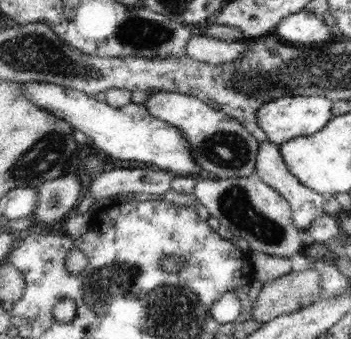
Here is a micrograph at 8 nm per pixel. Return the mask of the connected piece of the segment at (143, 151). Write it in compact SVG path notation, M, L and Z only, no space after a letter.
M21 82L19 89L23 91L25 99L33 105L47 110L47 112L67 121L75 130L95 140L95 148L103 154L109 154L113 160L137 160L155 164L158 169L169 171L176 175L201 174L203 170L196 165L191 153L191 146L184 134L175 126L151 116L145 102L137 104L130 102L125 106L115 108L105 101L96 100L94 95L65 88L50 82Z

